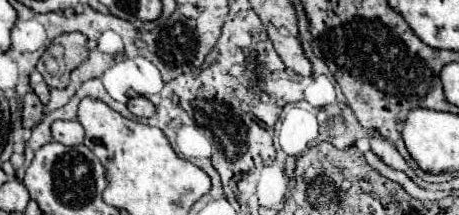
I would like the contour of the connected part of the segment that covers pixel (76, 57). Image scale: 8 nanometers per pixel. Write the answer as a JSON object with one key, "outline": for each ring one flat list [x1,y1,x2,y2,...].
{"outline":[[63,33,51,41,37,63,49,87,63,89,69,83,69,73,87,59,87,37,83,33]]}

